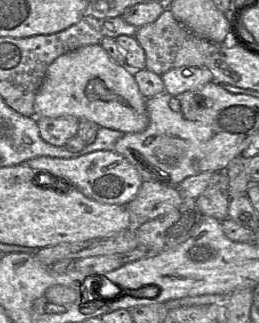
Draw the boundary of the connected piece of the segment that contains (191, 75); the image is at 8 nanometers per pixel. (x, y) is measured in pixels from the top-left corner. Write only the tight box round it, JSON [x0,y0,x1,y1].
[161,66,214,96]

